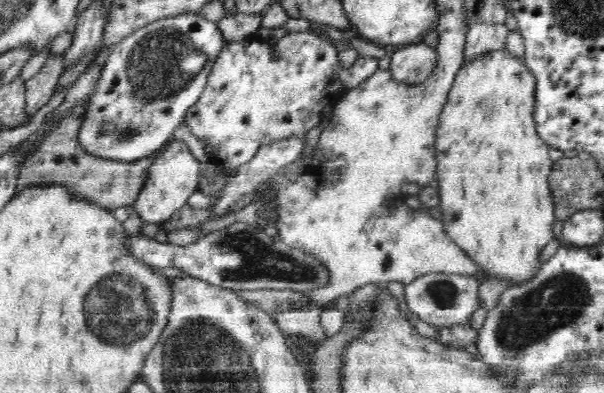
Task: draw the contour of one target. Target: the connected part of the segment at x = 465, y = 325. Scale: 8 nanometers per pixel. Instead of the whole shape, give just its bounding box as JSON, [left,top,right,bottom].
[428,320,479,352]

